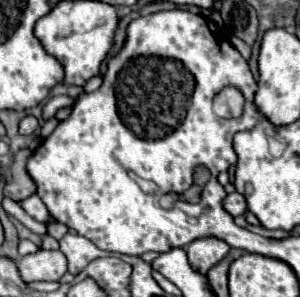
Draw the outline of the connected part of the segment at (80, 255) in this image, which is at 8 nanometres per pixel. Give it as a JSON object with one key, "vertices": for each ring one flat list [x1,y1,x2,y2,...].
{"vertices":[[68,232,62,240,60,240,60,250,66,254,68,258,68,272,70,274,78,274,82,272,92,260,102,258,102,256,110,256,110,252,100,250,92,240,76,234,76,232]]}

